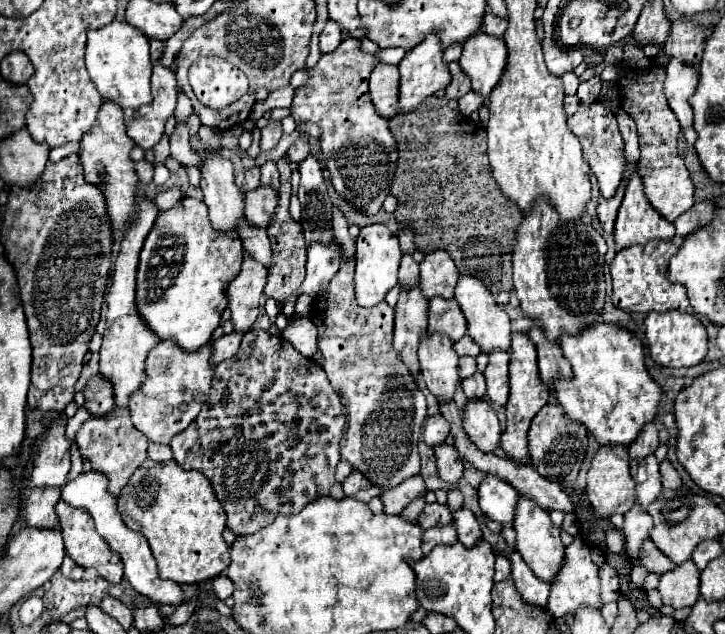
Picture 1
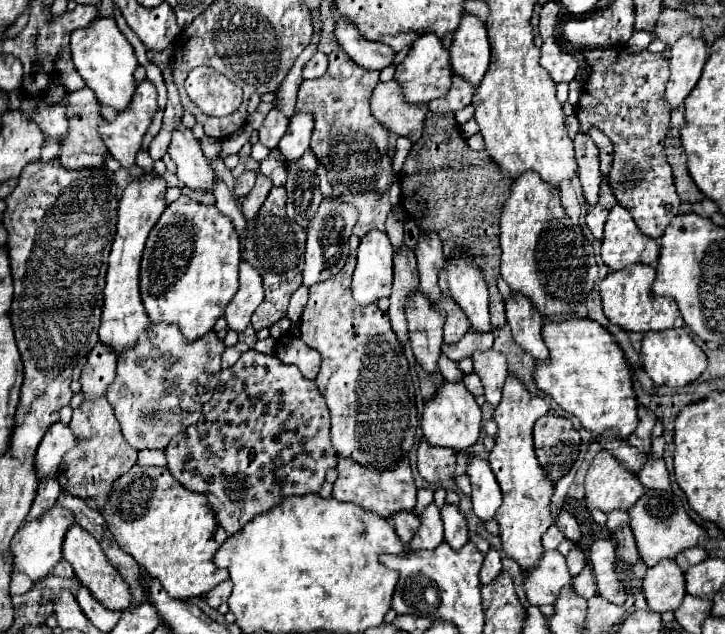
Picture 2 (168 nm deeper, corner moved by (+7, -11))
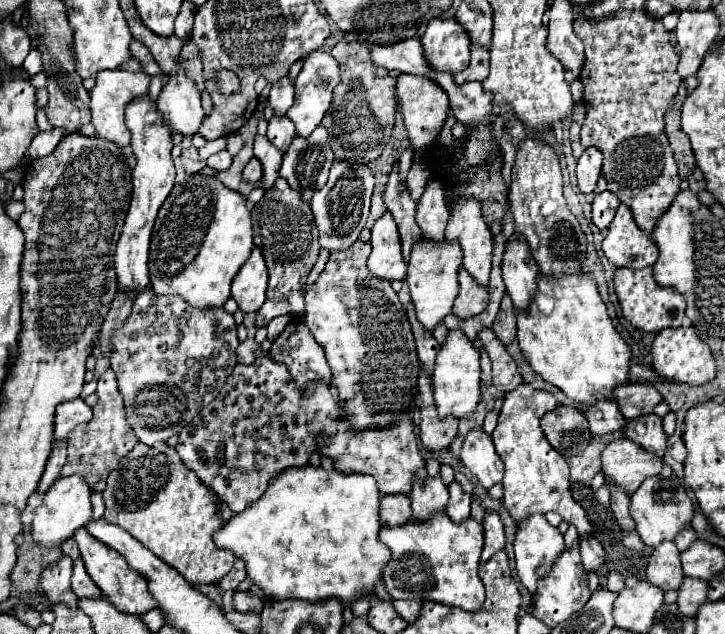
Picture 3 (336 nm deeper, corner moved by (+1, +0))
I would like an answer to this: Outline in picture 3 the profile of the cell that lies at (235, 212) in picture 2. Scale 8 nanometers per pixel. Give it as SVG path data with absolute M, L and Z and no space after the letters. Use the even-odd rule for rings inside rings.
M222 150L222 152L212 154L212 156L206 160L206 164L208 164L210 168L216 168L216 170L226 170L226 168L230 168L230 164L232 164L232 156L230 156L226 150Z

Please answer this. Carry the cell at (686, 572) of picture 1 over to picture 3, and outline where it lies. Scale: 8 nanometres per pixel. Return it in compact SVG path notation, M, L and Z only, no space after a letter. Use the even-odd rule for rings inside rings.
M662 542L654 548L646 568L646 578L664 592L680 588L684 574L680 566L680 552L674 542Z

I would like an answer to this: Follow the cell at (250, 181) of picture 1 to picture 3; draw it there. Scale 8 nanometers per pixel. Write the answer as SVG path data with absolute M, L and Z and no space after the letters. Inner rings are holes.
M252 158L252 160L246 164L242 178L244 178L246 182L258 182L258 180L262 178L262 164L260 164L258 158Z

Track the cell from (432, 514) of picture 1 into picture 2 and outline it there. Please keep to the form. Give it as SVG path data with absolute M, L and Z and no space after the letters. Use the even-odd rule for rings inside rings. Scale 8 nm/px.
M400 511L400 513L396 513L396 515L392 517L392 521L394 521L396 533L400 535L402 543L406 543L406 545L410 543L412 535L420 529L420 517L414 515L414 513L410 513L410 511Z

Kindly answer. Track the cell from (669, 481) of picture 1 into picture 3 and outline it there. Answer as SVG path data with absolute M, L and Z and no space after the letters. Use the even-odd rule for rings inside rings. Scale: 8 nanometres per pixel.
M646 414L630 420L624 428L624 434L636 444L642 444L642 448L646 448L648 452L664 456L666 434L662 430L662 418L658 418L656 414Z

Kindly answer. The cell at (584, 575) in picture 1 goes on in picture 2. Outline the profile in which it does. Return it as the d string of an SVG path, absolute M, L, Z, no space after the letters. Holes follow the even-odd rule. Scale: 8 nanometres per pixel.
M544 551L538 567L526 573L524 587L530 605L554 605L562 589L574 589L574 575L558 551Z

